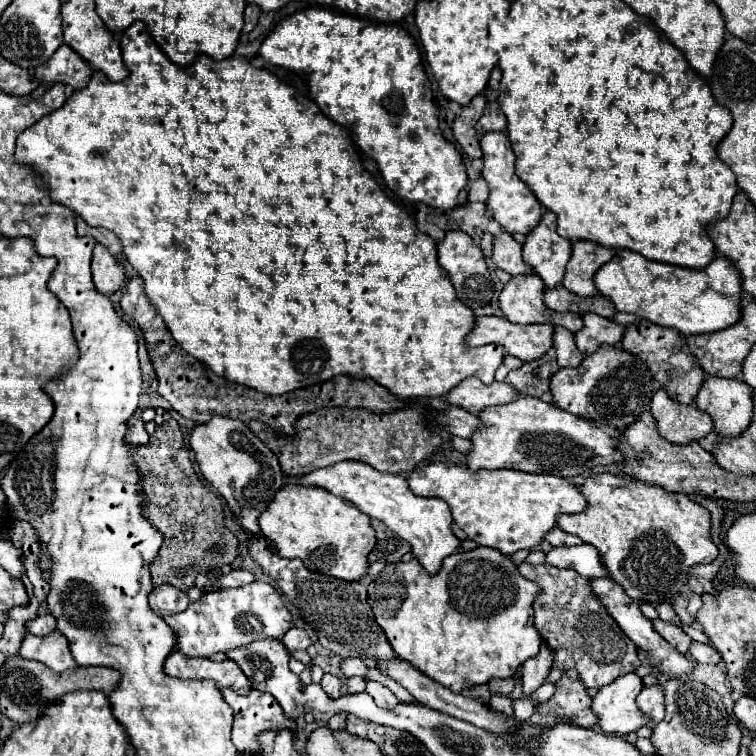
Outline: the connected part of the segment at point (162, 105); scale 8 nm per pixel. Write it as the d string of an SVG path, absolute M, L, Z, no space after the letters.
M140 22L124 30L120 48L130 72L128 78L112 82L94 70L86 88L76 90L62 108L44 116L18 136L16 162L30 166L44 180L54 202L82 216L90 226L108 228L120 238L124 256L144 280L144 292L150 304L186 352L204 362L218 376L274 396L326 382L338 374L372 378L402 398L444 396L470 376L480 378L484 384L494 380L494 372L504 358L504 348L496 344L468 348L464 344L466 332L474 327L475 315L456 298L452 282L436 260L436 242L428 234L420 234L414 218L396 206L364 170L346 128L328 120L318 104L300 94L294 86L280 82L268 70L254 68L244 58L214 62L210 56L196 56L188 68L180 68L160 52Z

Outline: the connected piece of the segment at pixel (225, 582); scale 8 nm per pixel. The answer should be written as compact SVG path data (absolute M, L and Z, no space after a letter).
M236 569L228 574L222 574L218 578L218 584L220 588L230 588L230 586L244 586L244 584L250 584L254 580L254 574L248 572L246 569Z

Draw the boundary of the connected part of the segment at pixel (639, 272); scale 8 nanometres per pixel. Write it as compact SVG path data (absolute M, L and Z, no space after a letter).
M616 250L614 258L596 272L594 284L602 296L614 302L618 312L636 314L652 324L674 328L684 336L722 330L740 318L742 280L738 270L724 256L716 256L702 270L690 270L650 262L632 250Z

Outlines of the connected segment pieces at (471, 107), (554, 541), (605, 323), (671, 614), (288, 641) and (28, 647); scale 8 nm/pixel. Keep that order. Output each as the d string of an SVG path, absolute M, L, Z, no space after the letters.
M478 94L472 98L472 102L468 106L462 108L462 114L456 116L454 124L452 124L452 132L456 142L462 146L462 150L470 156L470 158L480 158L482 150L478 146L478 136L476 136L476 122L480 120L482 112L486 106L486 96Z
M554 526L546 536L544 536L552 546L574 546L574 544L582 544L582 540L578 536L566 534L564 530L560 530L558 526Z
M584 314L584 328L574 334L576 346L582 354L594 352L600 344L618 344L622 340L622 326L614 324L608 318L602 318L598 314Z
M664 602L664 604L658 606L658 616L660 616L662 620L670 620L670 622L674 622L674 624L680 624L680 618L676 616L676 612L674 612L674 608L672 608L670 602Z
M290 628L284 634L282 644L288 648L288 652L294 652L294 650L306 650L312 642L310 642L310 636L306 634L306 630L302 630L302 628Z
M26 632L18 654L26 660L42 662L54 672L66 672L78 666L72 652L68 652L68 640L64 640L60 632L50 632L48 636L32 636Z

